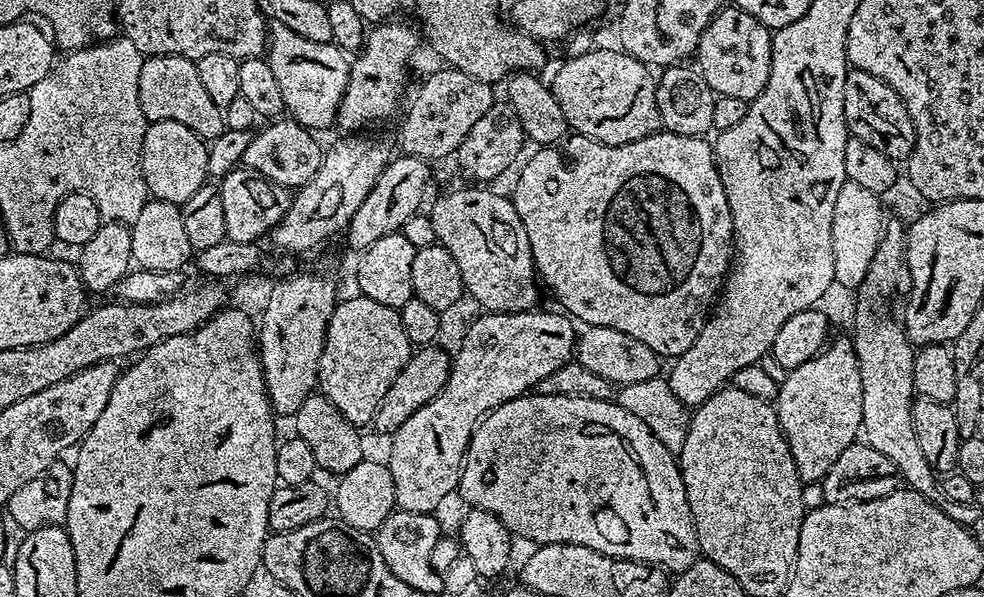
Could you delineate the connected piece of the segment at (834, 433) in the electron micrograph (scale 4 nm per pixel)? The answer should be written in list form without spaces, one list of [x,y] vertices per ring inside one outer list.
[[[833,339],[810,362],[802,362],[794,371],[787,373],[779,381],[774,407],[780,423],[782,434],[790,446],[790,454],[794,458],[794,466],[798,470],[804,484],[818,484],[824,481],[830,466],[842,455],[846,446],[857,443],[862,429],[862,382],[856,361],[856,351],[851,339]]]

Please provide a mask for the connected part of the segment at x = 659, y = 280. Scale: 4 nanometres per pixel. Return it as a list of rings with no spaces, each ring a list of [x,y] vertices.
[[[657,130],[652,136],[629,144],[603,144],[572,134],[563,141],[562,147],[540,146],[535,151],[525,162],[516,180],[516,189],[510,192],[510,199],[518,210],[518,218],[522,218],[522,226],[526,226],[526,238],[530,238],[530,250],[539,279],[543,287],[545,284],[556,295],[557,302],[561,304],[557,305],[581,325],[622,330],[622,334],[630,334],[630,338],[638,338],[638,342],[646,342],[646,346],[650,346],[650,350],[654,350],[661,358],[675,358],[690,350],[723,289],[734,256],[732,215],[726,202],[722,178],[716,169],[713,145],[702,136],[679,136]]]

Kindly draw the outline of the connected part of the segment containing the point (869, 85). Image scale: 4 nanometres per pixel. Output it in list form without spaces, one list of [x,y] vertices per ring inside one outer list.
[[[857,68],[848,71],[844,87],[844,117],[849,133],[855,139],[874,146],[874,150],[886,154],[886,158],[904,162],[916,148],[914,122],[902,98],[898,98],[898,94],[894,94],[894,90],[890,90],[890,86],[874,74],[866,74]]]

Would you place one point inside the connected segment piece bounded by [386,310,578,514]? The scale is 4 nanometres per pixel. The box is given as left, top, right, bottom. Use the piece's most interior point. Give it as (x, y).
(504, 355)

